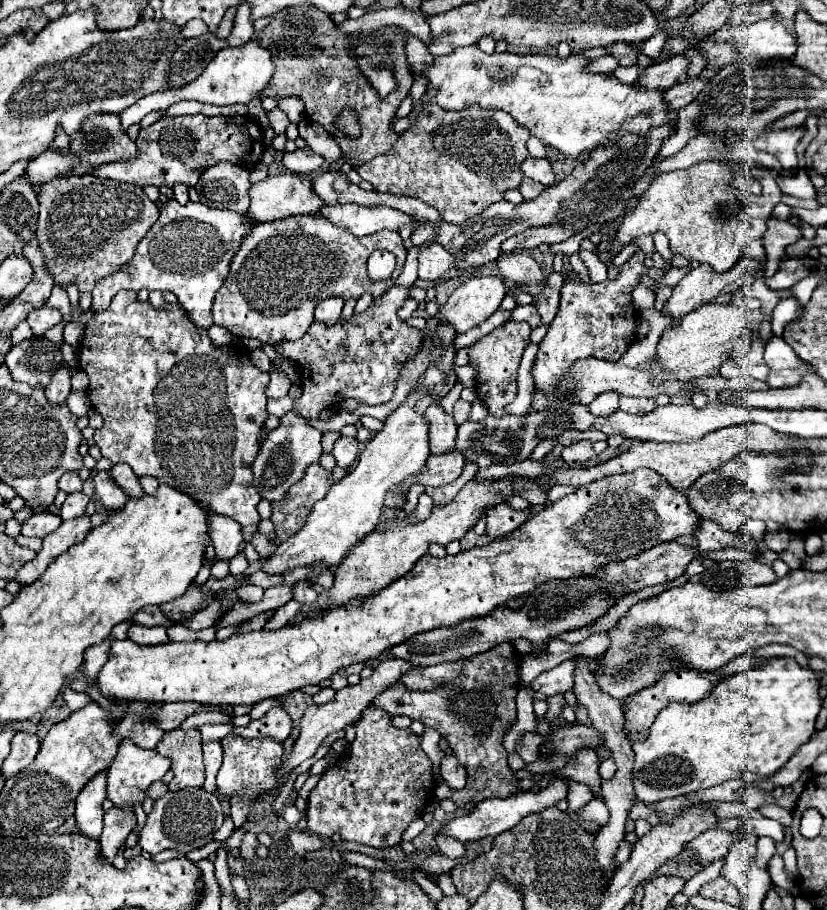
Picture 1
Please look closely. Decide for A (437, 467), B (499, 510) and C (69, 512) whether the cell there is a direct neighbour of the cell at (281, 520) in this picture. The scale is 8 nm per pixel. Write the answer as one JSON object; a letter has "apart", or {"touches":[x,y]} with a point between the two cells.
{"A":"apart","B":"apart","C":"apart"}

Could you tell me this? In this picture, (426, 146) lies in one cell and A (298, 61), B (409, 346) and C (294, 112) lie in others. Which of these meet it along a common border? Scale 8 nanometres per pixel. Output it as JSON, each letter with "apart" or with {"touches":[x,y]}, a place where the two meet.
{"A":{"touches":[380,154]},"B":"apart","C":"apart"}

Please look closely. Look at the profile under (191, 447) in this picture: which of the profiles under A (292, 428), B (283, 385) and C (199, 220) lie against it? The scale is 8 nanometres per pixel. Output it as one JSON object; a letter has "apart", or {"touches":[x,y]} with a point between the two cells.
{"A":{"touches":[253,473]},"B":{"touches":[266,387]},"C":{"touches":[113,297]}}

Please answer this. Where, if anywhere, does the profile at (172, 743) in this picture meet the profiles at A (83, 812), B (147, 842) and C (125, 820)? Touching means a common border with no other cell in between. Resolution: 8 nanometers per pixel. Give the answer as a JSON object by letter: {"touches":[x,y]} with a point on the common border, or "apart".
{"A":"apart","B":{"touches":[185,787]},"C":"apart"}

